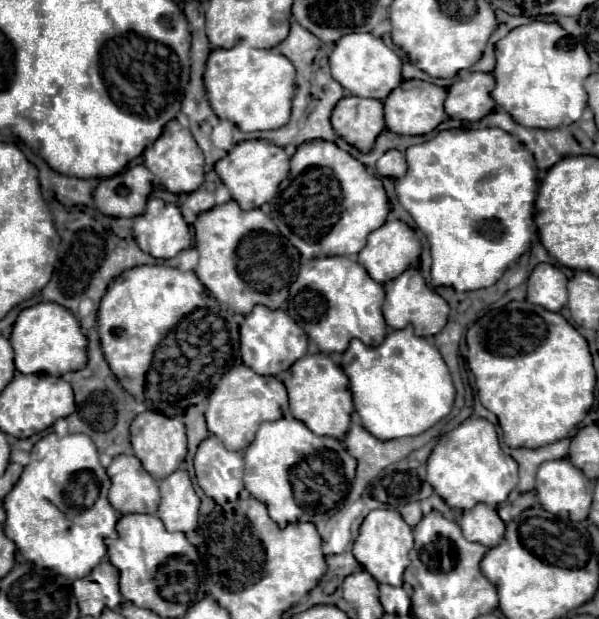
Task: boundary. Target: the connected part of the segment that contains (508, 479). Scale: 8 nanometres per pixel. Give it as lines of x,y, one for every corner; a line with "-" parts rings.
470,416
458,428
444,434
428,458
428,482
450,508
466,510
478,502
496,506
508,498
518,484
518,464
500,448
494,424

